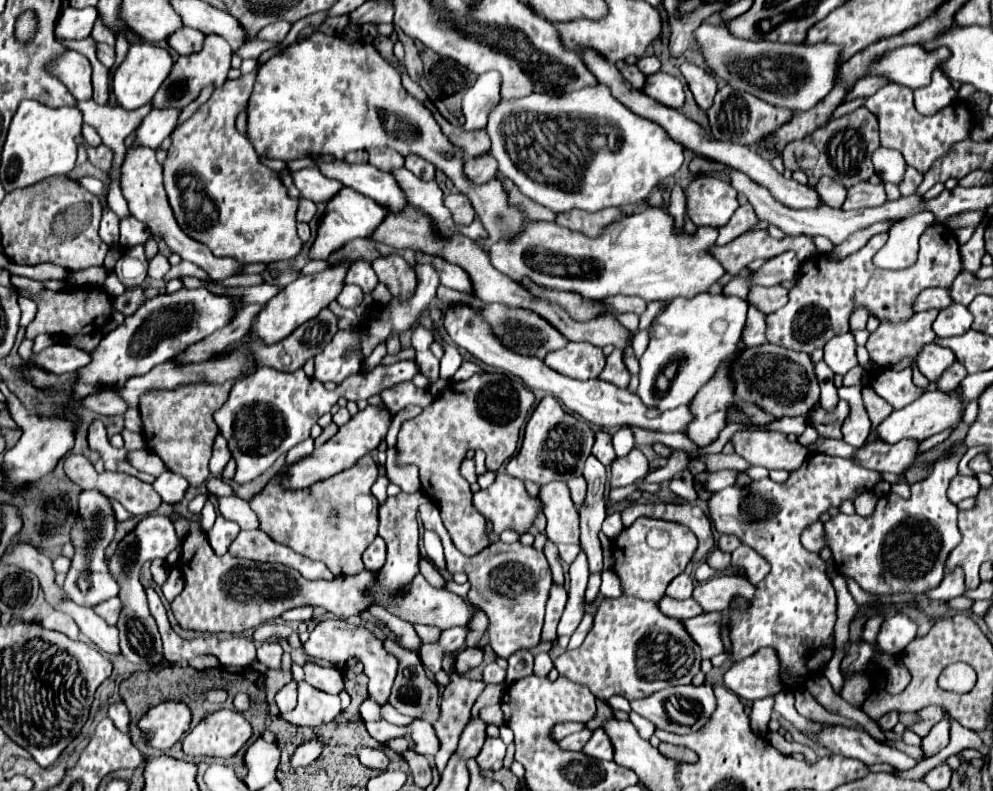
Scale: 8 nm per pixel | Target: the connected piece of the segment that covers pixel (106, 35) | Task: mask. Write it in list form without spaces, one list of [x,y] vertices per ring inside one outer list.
[[[99,16],[97,22],[95,22],[95,28],[93,28],[93,34],[91,34],[97,42],[107,42],[111,46],[115,46],[115,32],[103,22],[103,18]]]

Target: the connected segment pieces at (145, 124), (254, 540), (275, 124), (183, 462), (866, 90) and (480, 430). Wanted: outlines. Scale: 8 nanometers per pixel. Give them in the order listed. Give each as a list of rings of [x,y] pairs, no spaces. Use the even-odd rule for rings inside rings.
[[[181,108],[151,110],[137,128],[135,144],[147,144],[149,148],[157,148],[171,134],[171,130],[177,126],[181,112],[183,112]]]
[[[241,530],[229,546],[229,554],[237,558],[249,558],[255,562],[283,565],[301,572],[309,580],[333,580],[329,568],[323,562],[313,562],[291,548],[273,542],[263,530]]]
[[[319,30],[309,34],[307,38],[295,40],[287,48],[283,48],[279,54],[271,56],[257,74],[257,82],[253,88],[253,94],[247,102],[247,140],[253,144],[255,152],[265,158],[275,160],[299,160],[299,158],[323,158],[333,156],[335,160],[345,160],[345,154],[355,150],[369,150],[369,148],[395,148],[403,156],[417,154],[431,164],[437,166],[437,170],[445,172],[455,188],[469,196],[477,218],[481,220],[483,228],[487,230],[487,236],[481,238],[481,246],[487,250],[491,244],[499,242],[501,238],[515,238],[523,232],[529,218],[515,206],[509,204],[509,194],[501,180],[493,178],[485,184],[475,184],[465,176],[465,158],[463,148],[455,146],[439,128],[429,108],[425,108],[423,102],[419,102],[415,96],[411,96],[403,84],[401,74],[405,70],[405,64],[399,66],[389,64],[371,42],[359,40],[347,40],[343,34],[327,36]]]
[[[189,384],[187,388],[149,392],[141,404],[143,438],[147,448],[155,452],[171,472],[181,474],[191,486],[201,486],[209,478],[209,458],[217,424],[213,412],[227,400],[231,384]]]
[[[869,76],[869,78],[863,78],[861,82],[857,82],[857,86],[855,86],[855,90],[851,90],[849,94],[847,94],[847,98],[845,100],[851,100],[851,98],[857,98],[857,96],[873,96],[879,88],[883,88],[887,84],[887,80],[883,80],[881,76]]]
[[[481,372],[481,374],[473,374],[469,380],[465,382],[453,382],[449,384],[449,388],[445,388],[431,406],[427,406],[419,416],[407,420],[401,426],[399,432],[399,440],[397,440],[397,450],[399,450],[399,464],[417,464],[419,466],[419,474],[421,474],[421,486],[423,492],[437,502],[441,518],[445,528],[449,530],[451,538],[455,540],[455,546],[467,554],[473,556],[475,552],[483,550],[489,542],[487,534],[485,534],[485,524],[483,524],[483,516],[479,516],[479,512],[475,512],[475,506],[471,504],[471,488],[469,482],[459,474],[459,464],[465,458],[467,450],[477,450],[481,448],[487,454],[487,468],[489,470],[499,470],[517,450],[517,442],[519,442],[519,432],[521,426],[529,414],[529,408],[533,406],[535,396],[533,392],[515,376],[509,374],[501,374],[501,372]]]

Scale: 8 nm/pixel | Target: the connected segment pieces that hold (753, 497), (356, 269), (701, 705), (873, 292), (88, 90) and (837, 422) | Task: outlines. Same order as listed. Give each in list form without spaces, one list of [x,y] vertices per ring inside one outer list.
[[[813,452],[805,458],[805,462],[789,474],[789,480],[783,484],[773,482],[771,478],[763,478],[757,482],[751,482],[749,488],[725,488],[721,492],[715,492],[709,498],[709,512],[715,528],[721,534],[737,534],[743,544],[755,548],[757,552],[763,552],[767,560],[771,560],[771,572],[765,576],[763,582],[757,584],[757,594],[751,600],[751,608],[747,612],[731,610],[731,644],[733,644],[733,662],[741,660],[743,656],[749,656],[757,652],[759,648],[773,646],[781,660],[781,672],[789,668],[793,674],[809,676],[817,672],[817,668],[831,660],[833,656],[833,626],[837,620],[837,596],[833,590],[831,580],[825,574],[827,562],[801,544],[801,534],[807,526],[815,524],[823,512],[829,508],[841,506],[845,500],[855,500],[859,494],[873,490],[879,482],[883,482],[883,474],[877,470],[869,470],[855,460],[827,456],[821,452]]]
[[[355,260],[349,266],[349,272],[345,276],[345,284],[357,284],[359,288],[363,288],[363,292],[365,292],[365,306],[369,306],[373,302],[371,292],[373,292],[375,284],[377,284],[377,276],[375,276],[375,272],[373,272],[369,262]]]
[[[709,682],[705,684],[685,684],[685,686],[675,686],[675,688],[665,688],[663,692],[655,692],[647,698],[641,700],[633,700],[631,708],[649,718],[657,728],[675,732],[675,734],[689,734],[689,732],[697,732],[699,728],[703,728],[703,724],[711,718],[711,714],[717,708],[717,700],[713,694],[713,686]]]
[[[935,222],[931,224],[921,240],[919,240],[919,258],[917,262],[907,268],[907,270],[881,270],[873,264],[873,256],[875,252],[887,242],[887,232],[883,234],[877,234],[873,236],[861,250],[845,256],[843,260],[835,260],[835,258],[829,258],[827,254],[815,254],[813,258],[805,260],[801,266],[799,266],[799,272],[797,272],[797,282],[795,286],[789,290],[789,302],[779,308],[777,312],[771,312],[765,316],[765,324],[767,324],[767,340],[769,342],[775,342],[779,346],[785,346],[789,350],[805,350],[805,352],[813,352],[817,348],[823,348],[833,336],[839,336],[839,334],[845,334],[849,330],[849,318],[853,314],[853,310],[857,308],[865,308],[869,314],[873,314],[879,322],[903,322],[903,320],[909,320],[915,310],[913,310],[913,302],[917,300],[917,296],[925,290],[925,288],[931,288],[931,286],[951,286],[953,280],[957,278],[957,274],[963,270],[963,258],[959,254],[959,242],[955,240],[955,232],[941,224],[941,222]]]
[[[75,50],[67,52],[67,56],[61,56],[55,62],[53,70],[59,76],[59,80],[63,80],[63,84],[67,86],[67,90],[73,94],[73,98],[77,102],[93,98],[91,64],[83,54],[79,54]]]
[[[839,400],[835,412],[825,412],[823,408],[819,408],[819,410],[809,418],[809,424],[813,424],[813,426],[817,428],[817,432],[823,434],[825,438],[839,438],[841,424],[843,424],[843,420],[849,416],[849,412],[851,412],[849,402]]]

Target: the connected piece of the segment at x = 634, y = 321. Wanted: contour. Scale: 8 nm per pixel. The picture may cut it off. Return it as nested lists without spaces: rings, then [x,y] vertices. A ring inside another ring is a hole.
[[[623,312],[623,314],[615,314],[615,318],[623,324],[623,326],[627,326],[631,332],[635,332],[637,328],[639,328],[639,316],[637,314],[633,314],[633,312]]]

